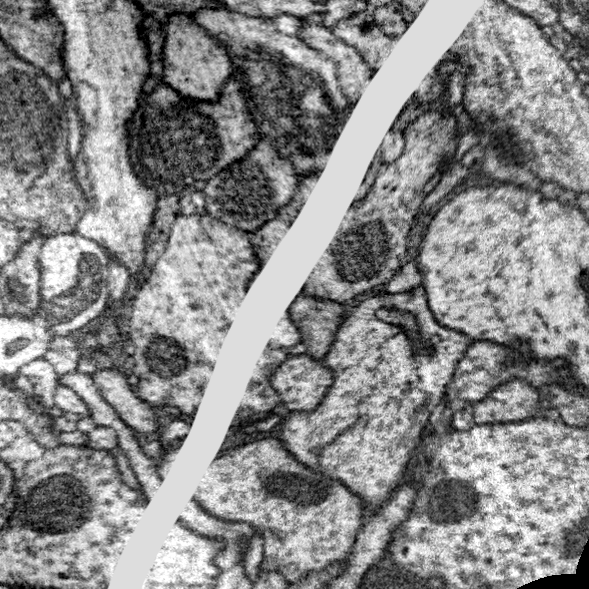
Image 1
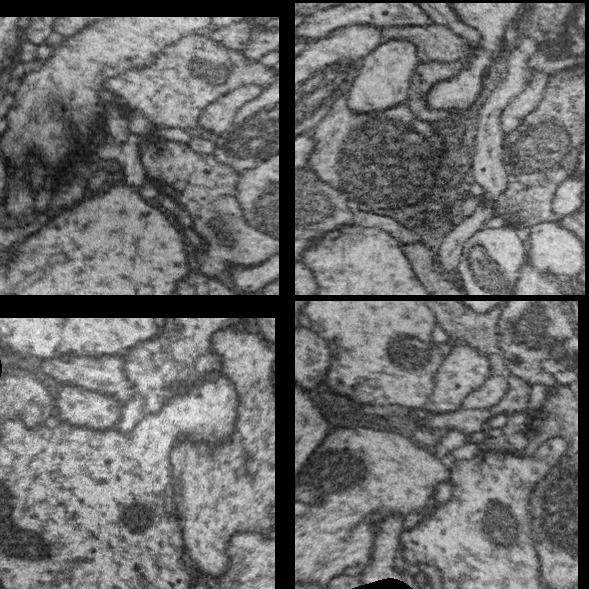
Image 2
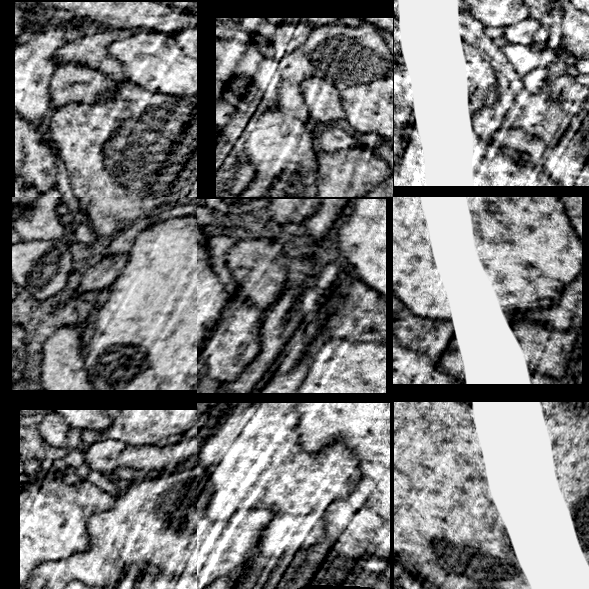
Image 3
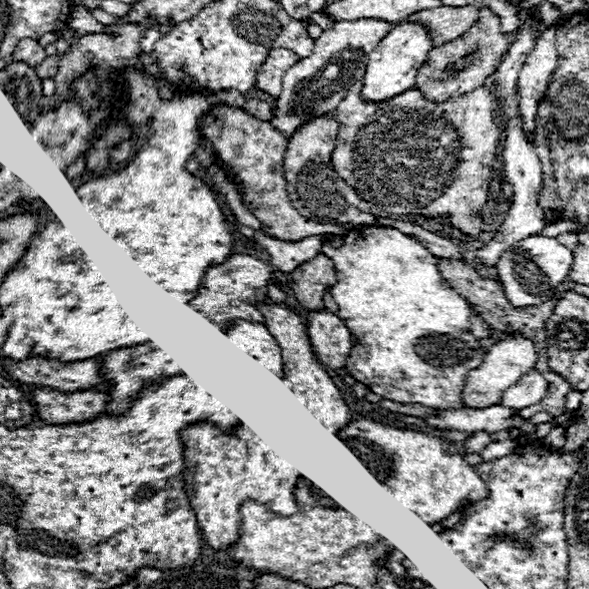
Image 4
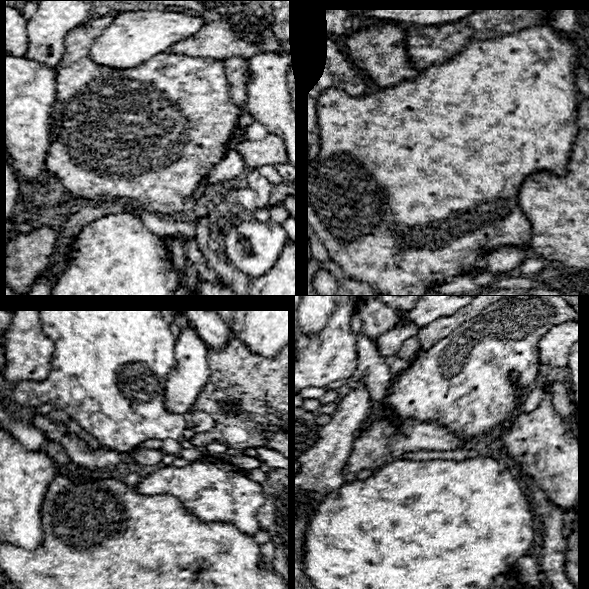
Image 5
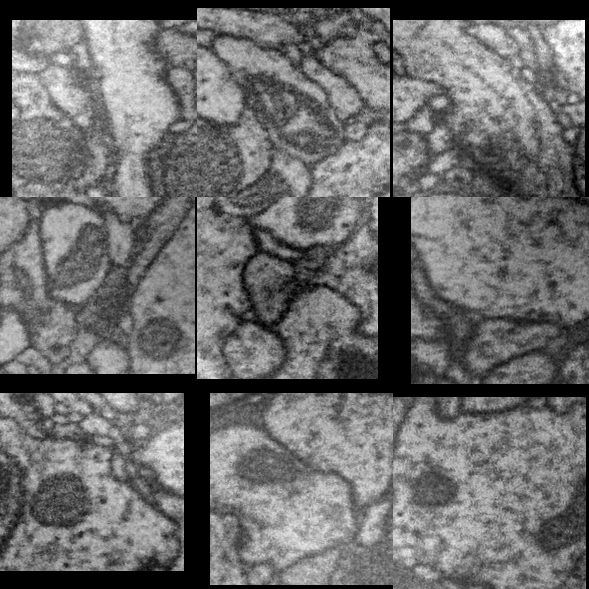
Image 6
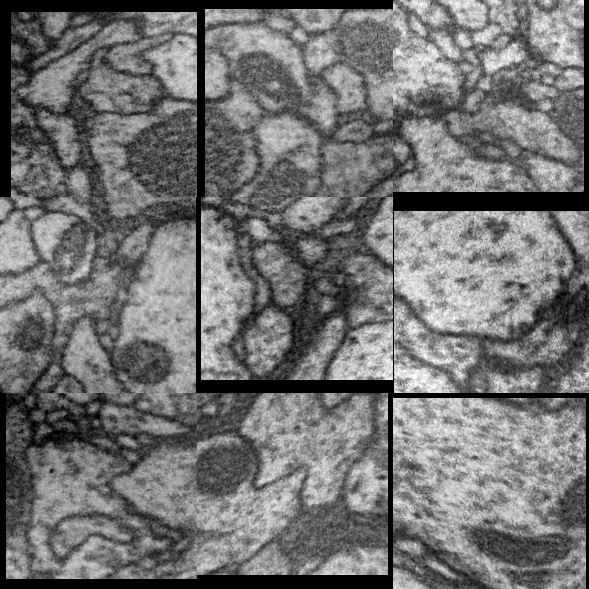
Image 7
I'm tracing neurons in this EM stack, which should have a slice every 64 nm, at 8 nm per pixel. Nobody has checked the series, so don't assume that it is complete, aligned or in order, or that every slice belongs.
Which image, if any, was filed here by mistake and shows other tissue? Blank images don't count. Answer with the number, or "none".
none

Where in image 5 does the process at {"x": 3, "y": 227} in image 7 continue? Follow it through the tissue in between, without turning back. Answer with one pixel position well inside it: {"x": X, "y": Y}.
{"x": 269, "y": 324}

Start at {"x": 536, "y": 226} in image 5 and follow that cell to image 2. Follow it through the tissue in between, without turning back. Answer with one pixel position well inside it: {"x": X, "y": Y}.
{"x": 249, "y": 480}

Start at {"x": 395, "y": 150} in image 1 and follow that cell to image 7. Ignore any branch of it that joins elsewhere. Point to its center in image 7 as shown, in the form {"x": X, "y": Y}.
{"x": 358, "y": 131}

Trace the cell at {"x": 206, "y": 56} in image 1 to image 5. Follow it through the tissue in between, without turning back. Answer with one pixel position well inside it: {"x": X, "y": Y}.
{"x": 137, "y": 37}

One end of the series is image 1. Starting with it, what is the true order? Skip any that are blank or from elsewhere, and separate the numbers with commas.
1, 6, 2, 4, 7, 3, 5

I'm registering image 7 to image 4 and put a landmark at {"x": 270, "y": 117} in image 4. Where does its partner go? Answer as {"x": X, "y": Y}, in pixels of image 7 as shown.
{"x": 350, "y": 136}

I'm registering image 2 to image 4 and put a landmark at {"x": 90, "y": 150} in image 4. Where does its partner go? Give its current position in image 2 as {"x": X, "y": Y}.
{"x": 59, "y": 179}

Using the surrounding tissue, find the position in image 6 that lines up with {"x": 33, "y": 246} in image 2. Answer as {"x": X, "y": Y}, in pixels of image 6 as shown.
{"x": 571, "y": 208}

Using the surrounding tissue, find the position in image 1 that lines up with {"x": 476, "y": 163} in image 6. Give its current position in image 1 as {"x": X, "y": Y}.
{"x": 497, "y": 138}

